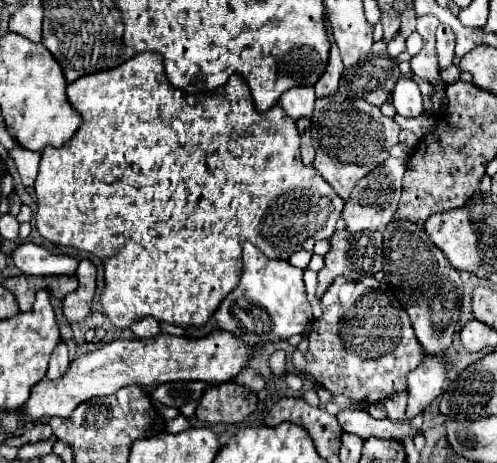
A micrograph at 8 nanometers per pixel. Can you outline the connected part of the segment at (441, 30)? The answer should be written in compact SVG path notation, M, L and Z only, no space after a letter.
M440 25L436 31L436 49L438 49L438 61L442 67L452 65L454 57L454 33L448 25Z

